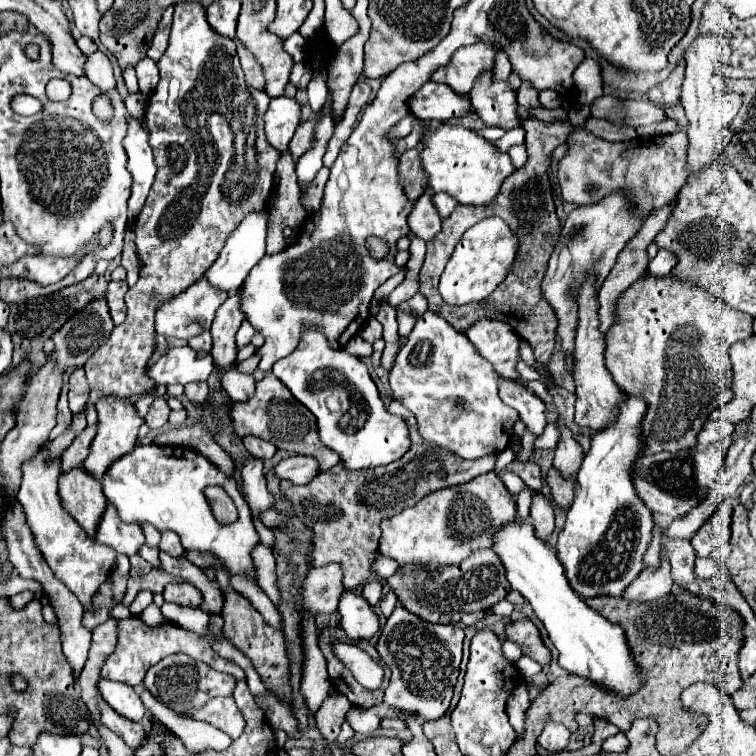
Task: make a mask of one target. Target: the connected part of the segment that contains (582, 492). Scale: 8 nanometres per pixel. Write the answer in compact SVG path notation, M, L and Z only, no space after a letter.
M631 398L621 404L621 414L613 426L605 428L605 432L597 432L591 440L591 450L587 452L583 466L577 474L577 494L567 512L565 528L559 532L557 540L557 558L565 568L565 576L571 588L581 598L595 598L595 596L621 596L625 588L635 580L635 576L643 570L643 554L651 540L651 510L635 496L631 488L631 464L635 456L643 452L643 444L639 438L639 422L645 412L645 402L641 398Z

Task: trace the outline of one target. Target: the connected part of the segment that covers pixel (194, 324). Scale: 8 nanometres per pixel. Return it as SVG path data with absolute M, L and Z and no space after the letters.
M199 280L199 282L191 284L187 290L173 296L171 300L159 304L159 308L155 312L155 330L165 336L175 336L175 338L185 338L185 340L189 340L201 332L209 331L216 310L223 304L225 298L227 298L227 294L215 292L207 284L207 280Z

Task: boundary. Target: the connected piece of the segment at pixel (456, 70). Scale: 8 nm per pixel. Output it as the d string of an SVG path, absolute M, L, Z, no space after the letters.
M478 42L463 46L459 52L455 52L455 60L451 60L447 68L439 68L431 80L451 86L461 96L469 96L477 78L483 72L493 72L497 52L499 48L491 43Z

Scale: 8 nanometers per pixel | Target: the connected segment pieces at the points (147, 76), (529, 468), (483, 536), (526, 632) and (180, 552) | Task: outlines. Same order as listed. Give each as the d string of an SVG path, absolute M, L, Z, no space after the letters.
M145 58L141 60L137 66L135 66L135 72L137 72L137 78L139 78L139 90L149 96L151 90L155 90L157 82L159 82L159 68L157 68L157 62L151 60L151 58Z
M513 462L513 464L507 466L507 470L515 472L529 488L541 490L541 486L543 486L543 474L541 474L541 468L535 462L525 462L525 464Z
M493 472L481 474L467 484L431 492L419 504L383 520L379 554L393 558L399 566L417 564L427 572L461 564L475 550L493 548L493 534L515 520L515 498Z
M517 620L507 624L505 638L511 642L517 642L523 656L531 656L541 666L547 666L551 662L551 652L543 644L537 626L531 620Z
M163 532L161 536L163 538L161 538L159 548L163 552L167 552L173 558L185 558L185 548L179 544L179 536L175 536L175 532Z

